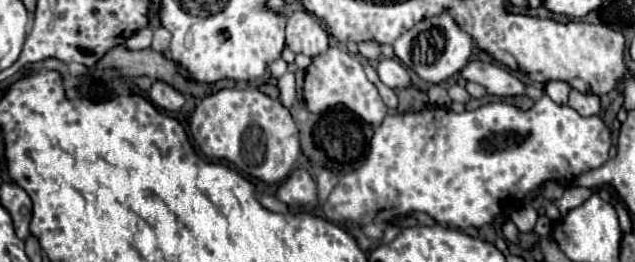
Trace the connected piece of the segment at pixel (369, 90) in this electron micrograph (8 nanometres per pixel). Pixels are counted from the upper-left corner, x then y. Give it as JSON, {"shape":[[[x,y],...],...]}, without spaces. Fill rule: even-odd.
{"shape":[[[332,44],[326,52],[316,54],[312,58],[312,64],[306,68],[306,80],[304,80],[304,102],[310,112],[324,112],[336,104],[348,106],[354,114],[358,114],[362,120],[370,122],[372,126],[378,126],[388,108],[382,102],[376,86],[366,78],[364,66],[360,64],[360,58],[348,54],[338,44]]]}

